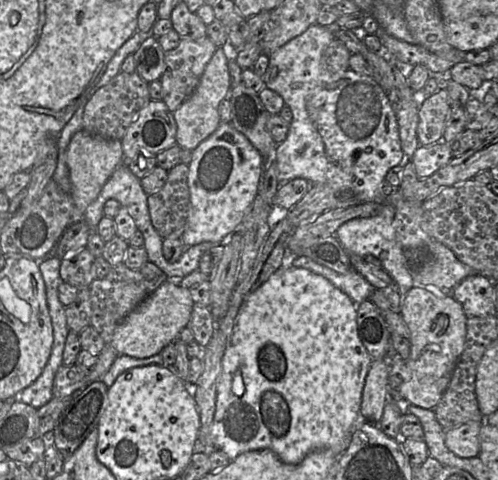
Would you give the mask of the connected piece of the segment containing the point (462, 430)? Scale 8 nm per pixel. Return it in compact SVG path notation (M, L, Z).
M467 422L445 432L448 449L461 458L476 457L480 453L480 429L482 423Z

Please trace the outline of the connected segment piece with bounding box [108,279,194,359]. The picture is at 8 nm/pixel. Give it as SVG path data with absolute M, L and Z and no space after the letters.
M168 279L125 317L115 329L112 341L108 345L112 346L118 355L127 355L134 358L149 358L159 354L170 342L177 340L180 332L189 325L193 305L194 301L190 293L178 281Z

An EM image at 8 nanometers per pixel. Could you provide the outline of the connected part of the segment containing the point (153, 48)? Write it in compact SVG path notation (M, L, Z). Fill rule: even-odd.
M151 34L145 39L134 53L136 73L147 83L159 80L164 72L165 52L162 50L157 38Z

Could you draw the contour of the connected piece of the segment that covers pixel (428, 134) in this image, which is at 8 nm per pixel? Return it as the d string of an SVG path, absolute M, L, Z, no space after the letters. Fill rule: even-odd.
M441 88L421 102L417 126L420 146L432 145L442 140L450 109L450 99L445 88Z

